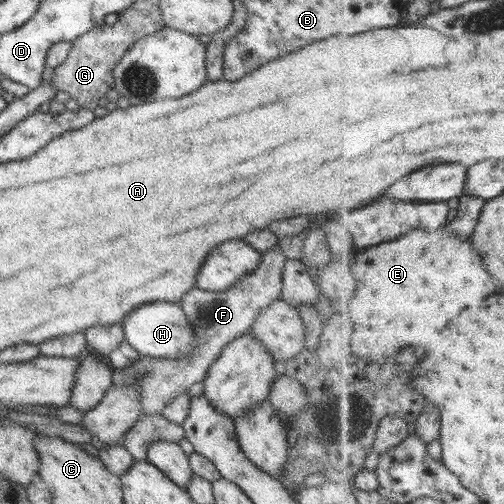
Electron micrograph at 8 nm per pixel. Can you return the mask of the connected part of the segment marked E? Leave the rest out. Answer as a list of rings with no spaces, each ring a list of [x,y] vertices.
[[[448,225],[403,232],[401,238],[395,242],[385,242],[355,251],[350,257],[350,263],[358,280],[357,295],[349,301],[332,303],[328,310],[342,319],[349,316],[354,323],[352,353],[356,360],[384,362],[395,357],[399,352],[397,348],[401,346],[419,346],[419,342],[427,342],[427,338],[435,338],[435,334],[447,330],[449,322],[459,316],[463,308],[475,302],[483,302],[487,296],[495,294],[495,280],[483,268],[483,256],[471,240],[457,238],[457,234],[453,234]]]

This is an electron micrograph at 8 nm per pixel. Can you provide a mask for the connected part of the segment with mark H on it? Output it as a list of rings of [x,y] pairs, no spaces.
[[[155,301],[137,306],[129,314],[125,314],[125,318],[120,325],[123,329],[124,341],[140,355],[151,358],[177,360],[177,358],[189,354],[193,344],[195,344],[193,329],[187,323],[187,319],[185,319],[178,303]]]

